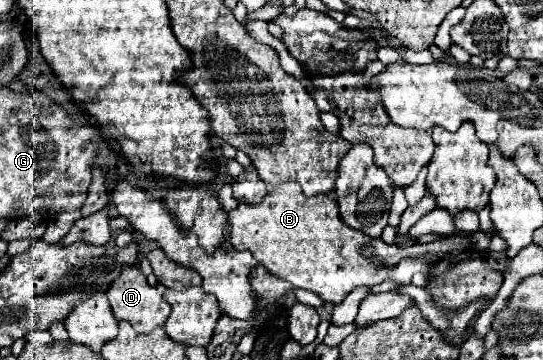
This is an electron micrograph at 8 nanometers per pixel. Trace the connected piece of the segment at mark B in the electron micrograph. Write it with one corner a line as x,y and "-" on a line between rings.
282,182
264,196
264,200
256,206
238,204
236,210
228,212
230,222
230,240
236,250
250,250
254,258
266,266
266,270
286,282
290,282
294,288
304,288
314,294
318,294
324,302
340,304
344,298
358,286
374,288
382,284
388,278
388,268
396,266
400,260
408,256
420,256
420,244
412,244
408,248
400,246
388,246
380,238
370,238
368,234
360,230
348,228
340,214
338,214
338,202
332,198
332,194
318,194
318,196
304,196
298,182

